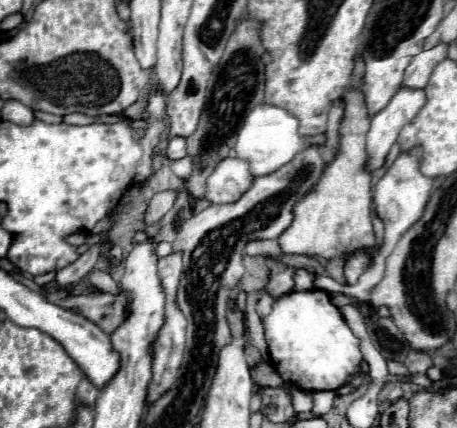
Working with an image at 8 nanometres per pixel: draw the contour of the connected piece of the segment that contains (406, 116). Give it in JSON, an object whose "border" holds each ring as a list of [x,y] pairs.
{"border":[[[400,88],[390,100],[390,104],[372,118],[370,130],[366,134],[368,172],[374,172],[384,166],[386,156],[398,138],[398,132],[420,112],[424,102],[426,102],[424,90]]]}

